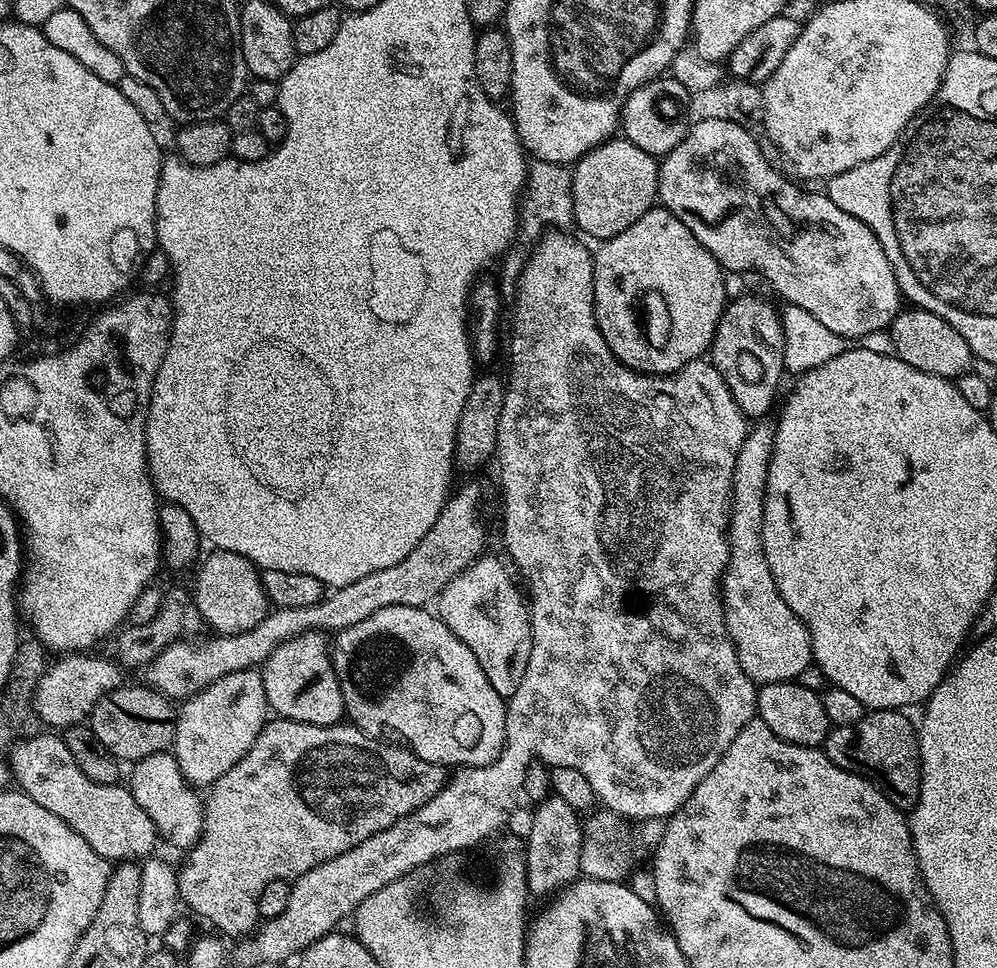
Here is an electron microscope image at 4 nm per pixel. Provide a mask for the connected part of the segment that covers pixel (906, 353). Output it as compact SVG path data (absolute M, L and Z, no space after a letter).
M905 307L893 318L890 331L894 338L896 356L906 366L914 366L914 370L922 370L926 374L940 376L943 380L955 381L963 372L971 372L974 368L974 357L970 350L970 342L946 322L938 314L925 308Z

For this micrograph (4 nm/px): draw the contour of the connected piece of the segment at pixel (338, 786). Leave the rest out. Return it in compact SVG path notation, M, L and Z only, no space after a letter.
M283 718L269 719L264 729L258 734L258 738L254 738L254 746L250 746L250 750L246 750L244 757L234 766L230 766L230 770L226 770L226 774L222 774L222 778L218 778L207 789L208 796L206 794L206 799L203 801L204 828L197 843L187 849L185 856L188 857L185 858L184 865L179 865L178 868L178 890L187 911L197 912L202 919L209 920L217 928L215 929L217 933L225 932L225 934L220 933L225 937L247 937L261 923L258 914L258 898L262 898L262 890L266 882L275 880L291 882L296 877L306 874L306 870L314 870L314 866L338 858L338 854L346 854L346 850L358 846L358 842L366 842L366 838L374 838L374 834L386 830L386 826L394 826L394 822L406 818L406 814L418 810L418 806L426 806L426 802L430 802L430 798L434 798L434 794L438 794L438 790L442 790L448 783L449 773L445 765L426 762L426 758L418 758L418 754L414 754L403 743L383 744L384 742L383 739L363 732L351 722L341 722L330 726L310 726Z

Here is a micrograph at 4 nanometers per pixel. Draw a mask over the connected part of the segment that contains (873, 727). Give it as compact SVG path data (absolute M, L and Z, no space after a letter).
M878 708L869 711L854 726L835 726L825 738L822 750L834 766L847 772L864 776L874 784L879 784L888 793L890 802L898 806L900 811L911 813L920 797L920 737L915 723L907 720L903 711L894 708Z

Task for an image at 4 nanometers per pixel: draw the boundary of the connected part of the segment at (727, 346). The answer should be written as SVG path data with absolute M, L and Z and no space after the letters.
M741 294L727 301L712 340L710 359L718 374L722 374L726 386L730 386L730 394L734 394L734 402L738 402L745 417L764 418L776 400L780 375L786 372L784 335L780 308L760 296L748 295Z

